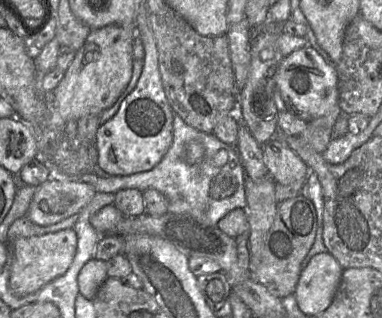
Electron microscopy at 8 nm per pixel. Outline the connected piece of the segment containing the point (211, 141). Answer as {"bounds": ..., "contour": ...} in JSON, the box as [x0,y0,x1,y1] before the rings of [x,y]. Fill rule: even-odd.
{"bounds":[65,114,247,226],"contour":[[[177,114],[174,115],[173,119],[172,145],[162,160],[151,170],[127,176],[111,176],[95,165],[92,166],[92,172],[86,172],[82,176],[65,178],[91,184],[96,192],[101,193],[115,194],[125,189],[138,189],[144,192],[148,189],[154,189],[168,199],[168,212],[188,213],[196,219],[207,220],[207,223],[211,226],[217,225],[219,220],[233,209],[245,209],[247,206],[245,192],[246,172],[237,148],[220,141],[213,133],[205,133],[191,127]],[[193,140],[202,143],[205,149],[204,159],[197,165],[189,165],[182,159],[185,145]],[[221,172],[228,172],[236,179],[237,189],[232,196],[216,200],[210,197],[209,188],[213,178]]]}

